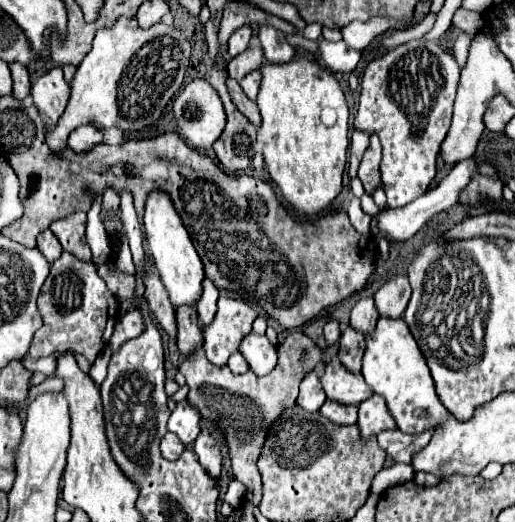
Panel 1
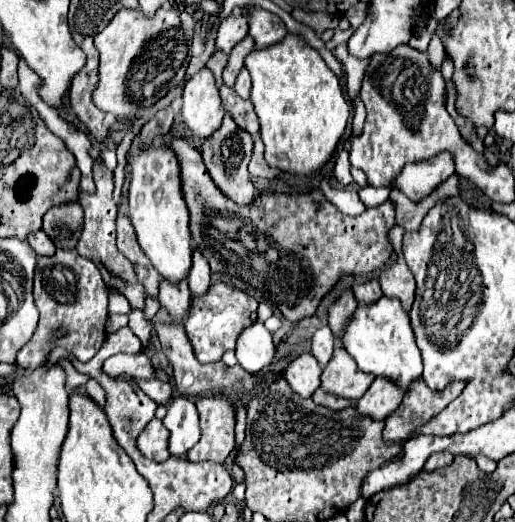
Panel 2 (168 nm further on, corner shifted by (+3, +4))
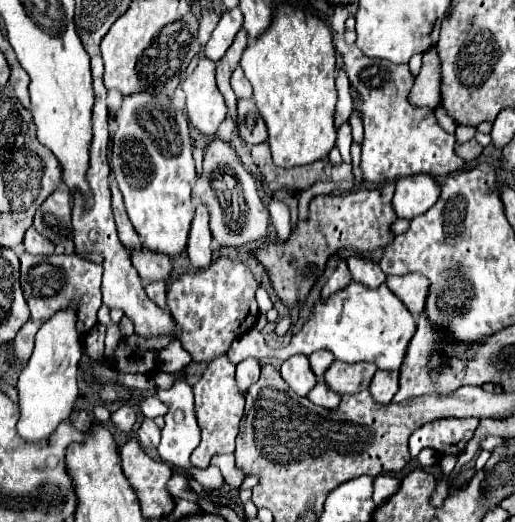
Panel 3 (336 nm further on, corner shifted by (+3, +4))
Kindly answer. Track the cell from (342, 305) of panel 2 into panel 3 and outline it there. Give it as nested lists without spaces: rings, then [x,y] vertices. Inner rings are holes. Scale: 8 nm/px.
[[[341,259],[339,265],[337,265],[337,269],[333,271],[333,275],[325,281],[325,285],[323,285],[323,289],[321,289],[321,297],[329,297],[329,295],[337,293],[339,289],[347,287],[349,281],[351,281],[351,273],[349,273],[349,269],[347,269],[347,263]]]

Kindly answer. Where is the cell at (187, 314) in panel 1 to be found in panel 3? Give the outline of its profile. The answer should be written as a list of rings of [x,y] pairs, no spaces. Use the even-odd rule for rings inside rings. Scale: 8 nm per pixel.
[[[141,247],[141,253],[131,253],[133,267],[139,271],[143,283],[151,281],[169,281],[171,279],[171,259],[157,257],[157,253],[149,253],[149,249]]]

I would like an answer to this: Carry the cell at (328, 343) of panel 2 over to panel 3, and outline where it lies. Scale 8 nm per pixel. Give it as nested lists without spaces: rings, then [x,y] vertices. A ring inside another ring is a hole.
[[[317,351],[313,355],[309,355],[311,361],[311,369],[317,377],[323,377],[323,373],[329,369],[329,365],[333,363],[333,355],[329,351]]]

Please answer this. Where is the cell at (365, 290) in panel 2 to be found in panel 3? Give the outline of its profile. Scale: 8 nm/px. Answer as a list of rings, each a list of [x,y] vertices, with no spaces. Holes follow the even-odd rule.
[[[349,257],[347,265],[349,265],[349,271],[351,271],[353,279],[367,285],[367,287],[371,287],[371,289],[379,287],[385,281],[385,273],[373,261],[367,261],[363,257]]]

